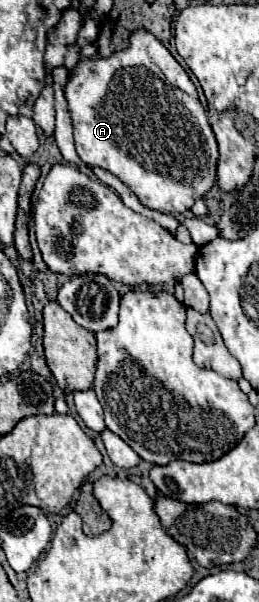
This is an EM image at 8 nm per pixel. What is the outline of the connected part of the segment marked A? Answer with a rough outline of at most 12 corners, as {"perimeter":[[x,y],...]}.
{"perimeter":[[151,33],[81,59],[65,97],[87,167],[181,215],[217,141]]}

